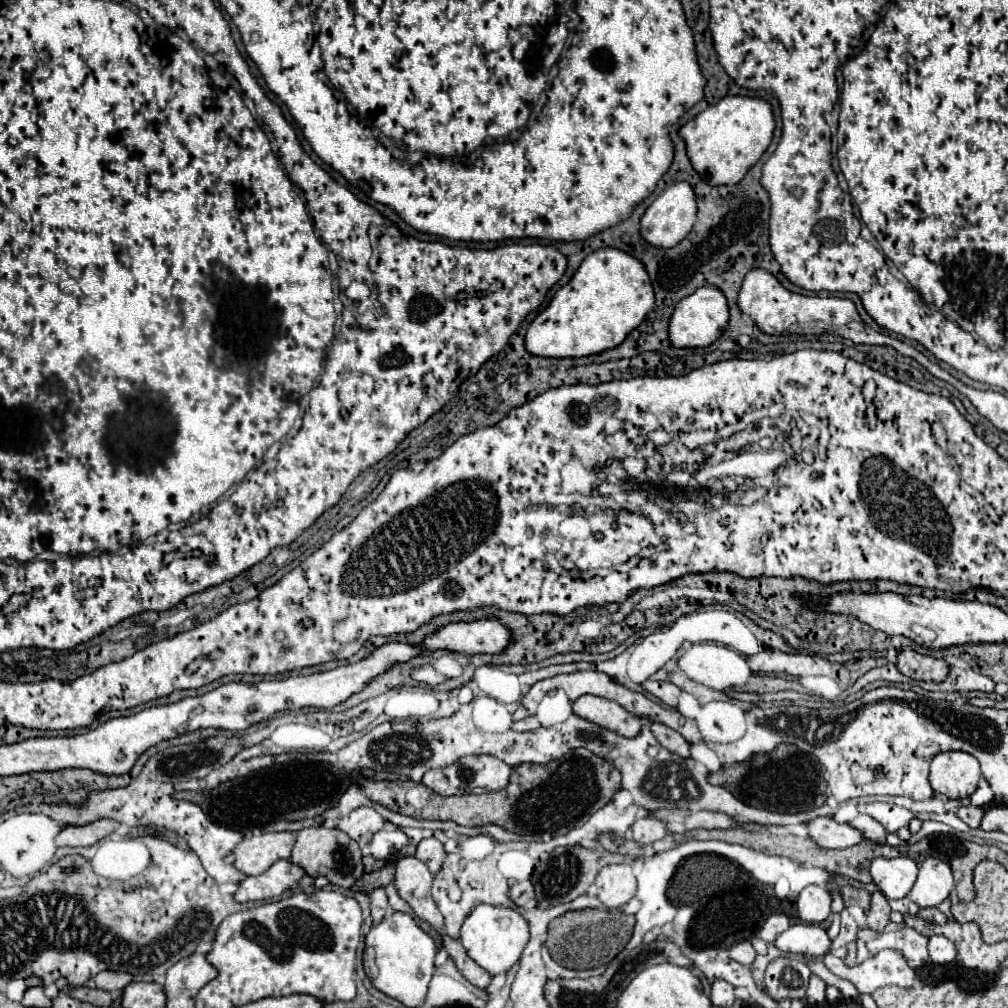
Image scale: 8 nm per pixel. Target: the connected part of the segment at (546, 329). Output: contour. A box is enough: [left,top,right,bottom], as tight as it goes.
[526,247,654,357]

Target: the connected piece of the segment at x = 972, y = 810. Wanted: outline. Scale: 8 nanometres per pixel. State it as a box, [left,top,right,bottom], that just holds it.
[956,805,984,829]

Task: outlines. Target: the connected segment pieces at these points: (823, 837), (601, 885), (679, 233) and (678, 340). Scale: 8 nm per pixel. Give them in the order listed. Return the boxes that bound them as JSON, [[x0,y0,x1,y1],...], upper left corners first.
[[808,817,862,849],[598,863,636,909],[642,181,696,249],[670,287,730,347]]

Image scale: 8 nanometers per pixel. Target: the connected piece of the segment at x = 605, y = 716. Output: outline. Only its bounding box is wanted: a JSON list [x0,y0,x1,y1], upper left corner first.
[574,695,642,737]

